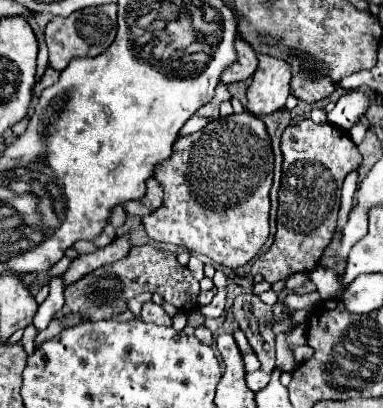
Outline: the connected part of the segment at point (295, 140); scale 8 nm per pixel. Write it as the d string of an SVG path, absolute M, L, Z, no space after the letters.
M312 119L286 127L280 139L280 151L284 153L284 163L282 185L278 191L278 231L272 247L252 263L252 275L260 273L268 283L276 283L298 271L308 273L318 267L318 259L332 241L336 229L344 177L362 163L358 147L344 129L332 123L318 125Z

